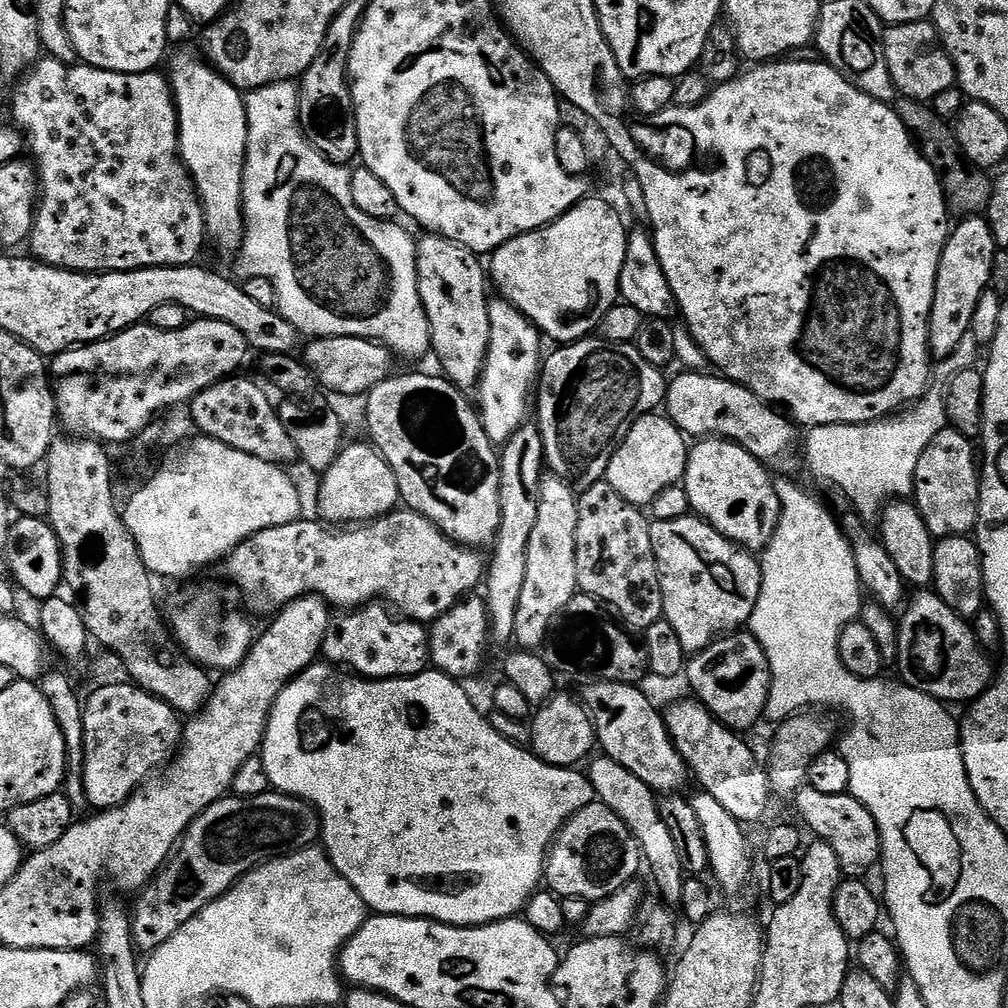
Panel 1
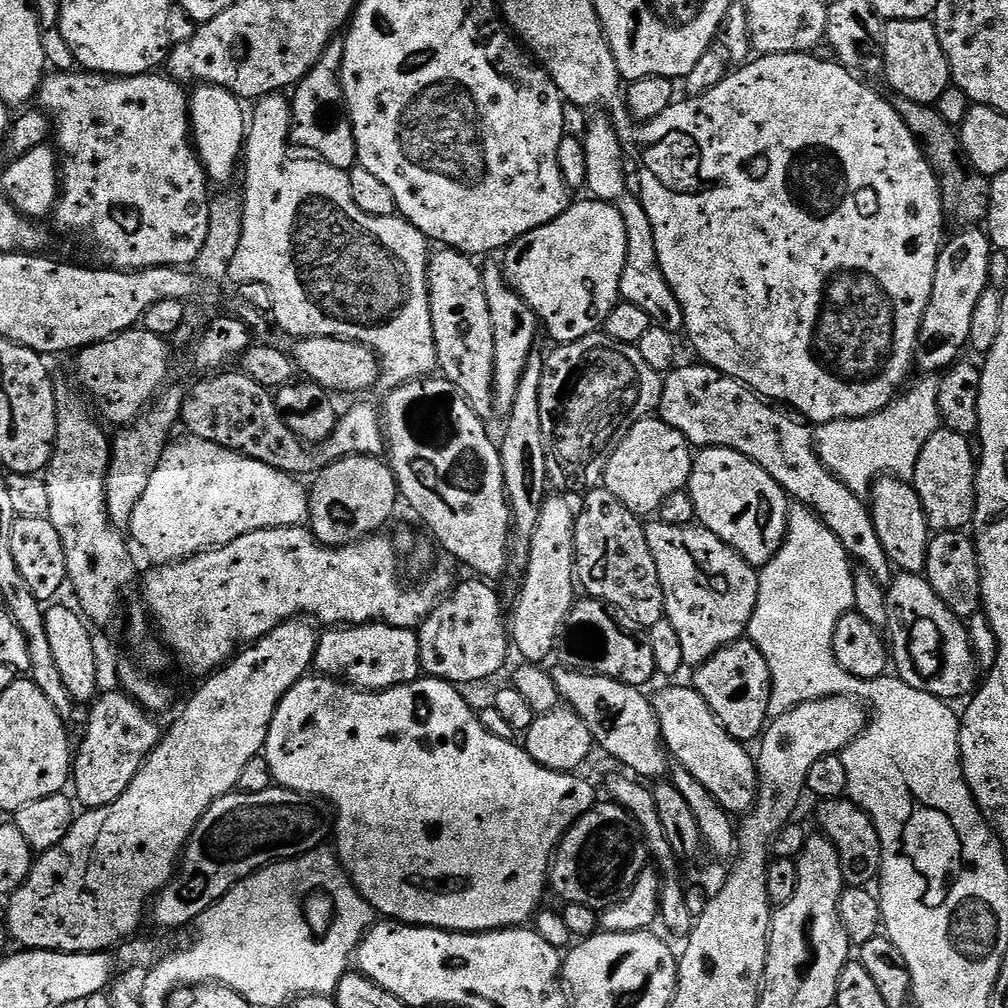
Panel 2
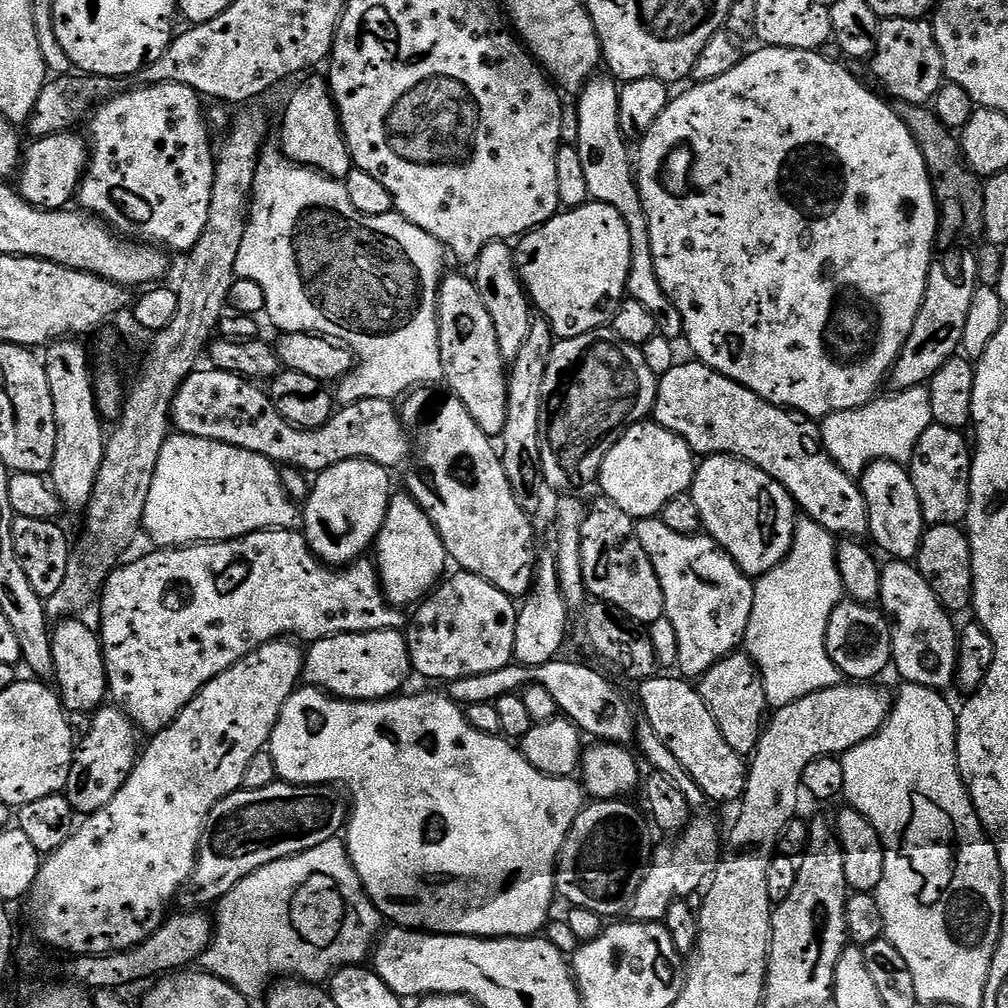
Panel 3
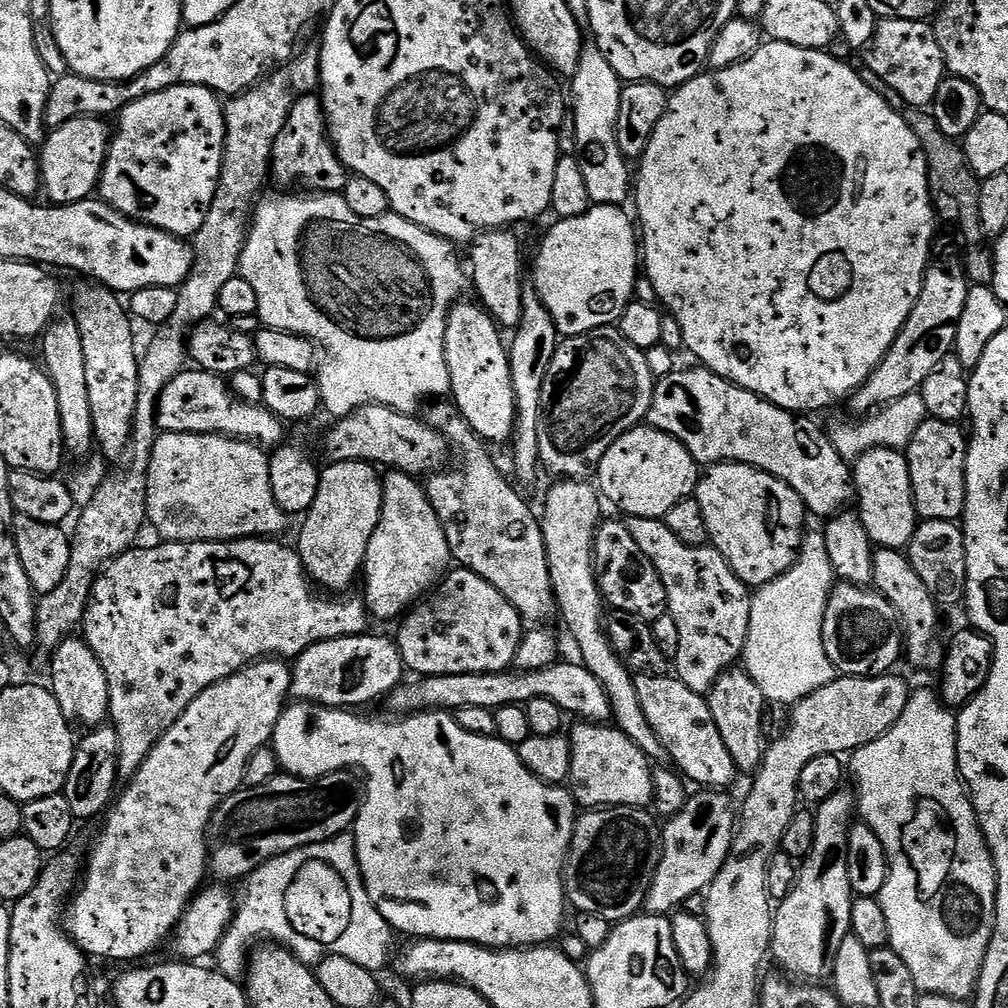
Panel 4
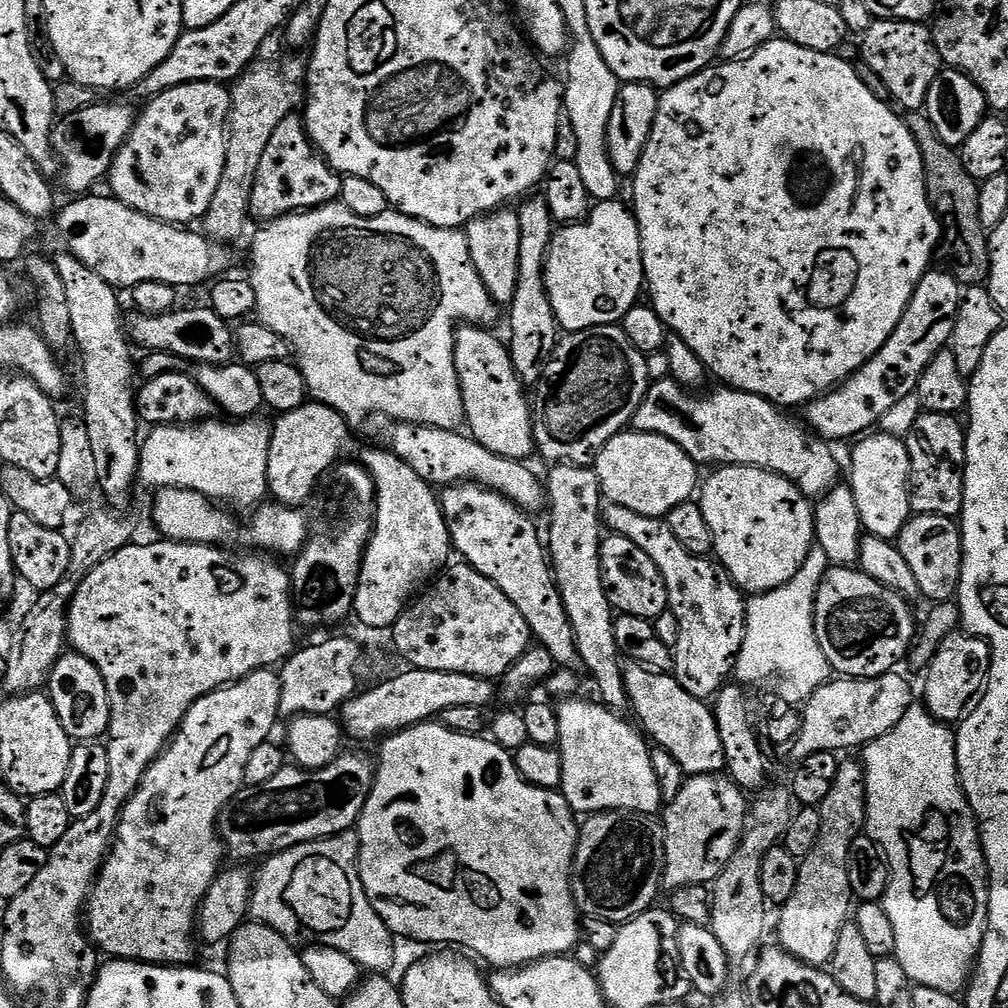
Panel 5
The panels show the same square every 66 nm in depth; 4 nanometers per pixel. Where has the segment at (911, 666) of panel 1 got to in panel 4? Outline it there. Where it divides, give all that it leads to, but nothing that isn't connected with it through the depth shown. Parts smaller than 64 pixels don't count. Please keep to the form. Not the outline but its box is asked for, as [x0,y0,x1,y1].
[872,548,945,673]

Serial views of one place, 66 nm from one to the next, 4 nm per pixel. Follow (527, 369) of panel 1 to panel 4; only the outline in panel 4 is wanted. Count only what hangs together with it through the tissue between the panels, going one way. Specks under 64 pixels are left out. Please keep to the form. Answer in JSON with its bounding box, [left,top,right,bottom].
[470,230,526,330]

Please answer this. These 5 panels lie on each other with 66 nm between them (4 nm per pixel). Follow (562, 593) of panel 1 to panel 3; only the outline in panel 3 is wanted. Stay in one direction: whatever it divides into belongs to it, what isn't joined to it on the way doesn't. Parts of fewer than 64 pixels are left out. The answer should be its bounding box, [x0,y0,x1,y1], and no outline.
[515,551,570,668]

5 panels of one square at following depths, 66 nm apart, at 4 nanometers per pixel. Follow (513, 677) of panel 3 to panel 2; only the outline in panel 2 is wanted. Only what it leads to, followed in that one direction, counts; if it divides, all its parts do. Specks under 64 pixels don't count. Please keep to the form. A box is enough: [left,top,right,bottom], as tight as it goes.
[551,666,666,778]

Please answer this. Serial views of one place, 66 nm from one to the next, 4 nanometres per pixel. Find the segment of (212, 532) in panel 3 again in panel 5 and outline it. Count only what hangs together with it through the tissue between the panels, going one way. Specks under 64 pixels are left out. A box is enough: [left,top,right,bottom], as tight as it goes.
[138,418,272,509]

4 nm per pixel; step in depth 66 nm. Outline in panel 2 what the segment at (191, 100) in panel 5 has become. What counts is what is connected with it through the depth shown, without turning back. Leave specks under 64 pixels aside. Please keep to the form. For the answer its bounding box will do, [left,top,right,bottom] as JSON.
[38,70,210,270]

